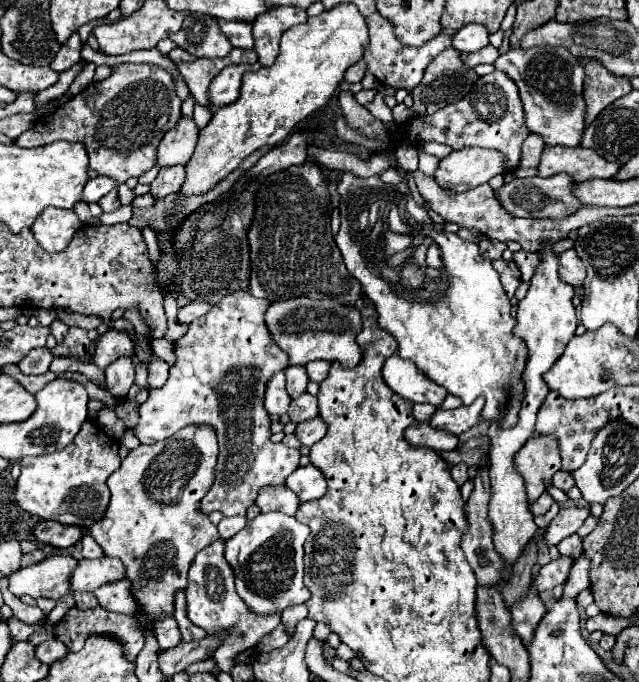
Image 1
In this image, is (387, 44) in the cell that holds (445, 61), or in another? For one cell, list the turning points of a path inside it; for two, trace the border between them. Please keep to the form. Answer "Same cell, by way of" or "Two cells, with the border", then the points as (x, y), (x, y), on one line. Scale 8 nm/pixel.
Two cells, with the border (411, 93), (420, 83), (420, 80), (422, 80), (426, 68), (434, 61), (434, 58), (440, 52), (446, 50), (446, 48), (453, 47)

